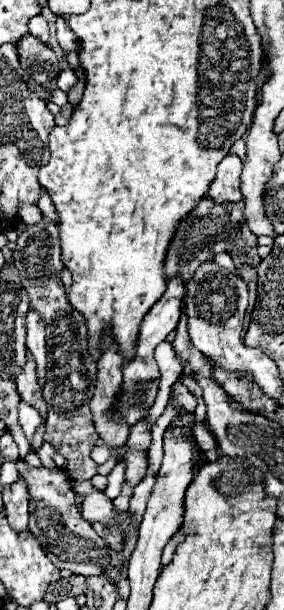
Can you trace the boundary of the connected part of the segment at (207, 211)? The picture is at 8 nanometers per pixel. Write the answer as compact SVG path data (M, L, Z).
M204 198L194 212L182 220L178 226L172 244L166 254L166 276L168 280L180 274L184 282L188 282L194 276L194 270L202 264L212 260L218 252L230 252L230 250L242 250L242 248L254 248L256 236L246 228L244 216L242 216L242 202L238 204L214 204L210 198Z

